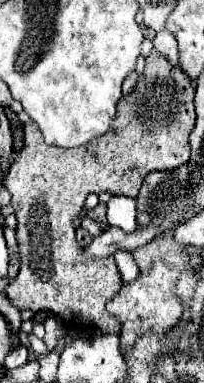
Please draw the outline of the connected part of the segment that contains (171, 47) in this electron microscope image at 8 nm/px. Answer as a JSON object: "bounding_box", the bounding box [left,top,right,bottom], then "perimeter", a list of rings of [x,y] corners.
{"bounding_box":[153,30,177,66],"perimeter":[[[169,30],[157,32],[157,36],[153,38],[153,44],[159,54],[163,54],[173,66],[177,66],[177,40]]]}

